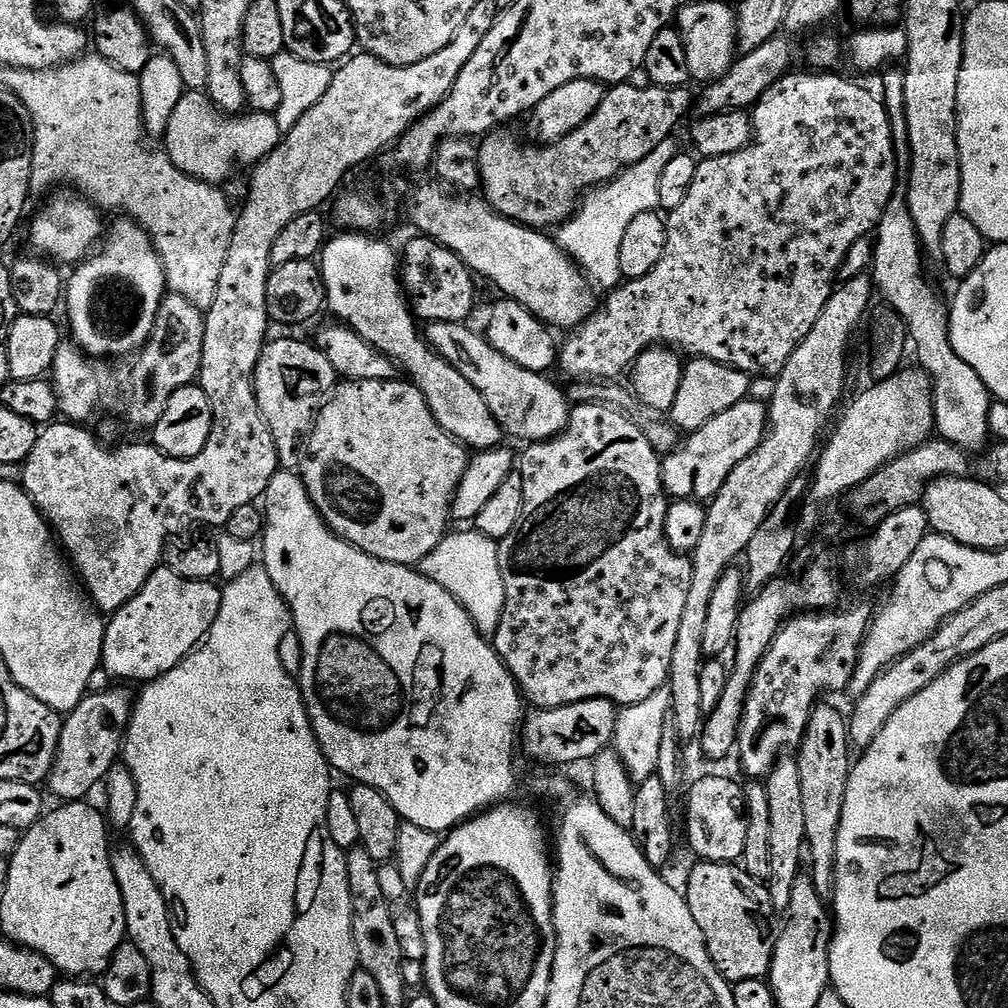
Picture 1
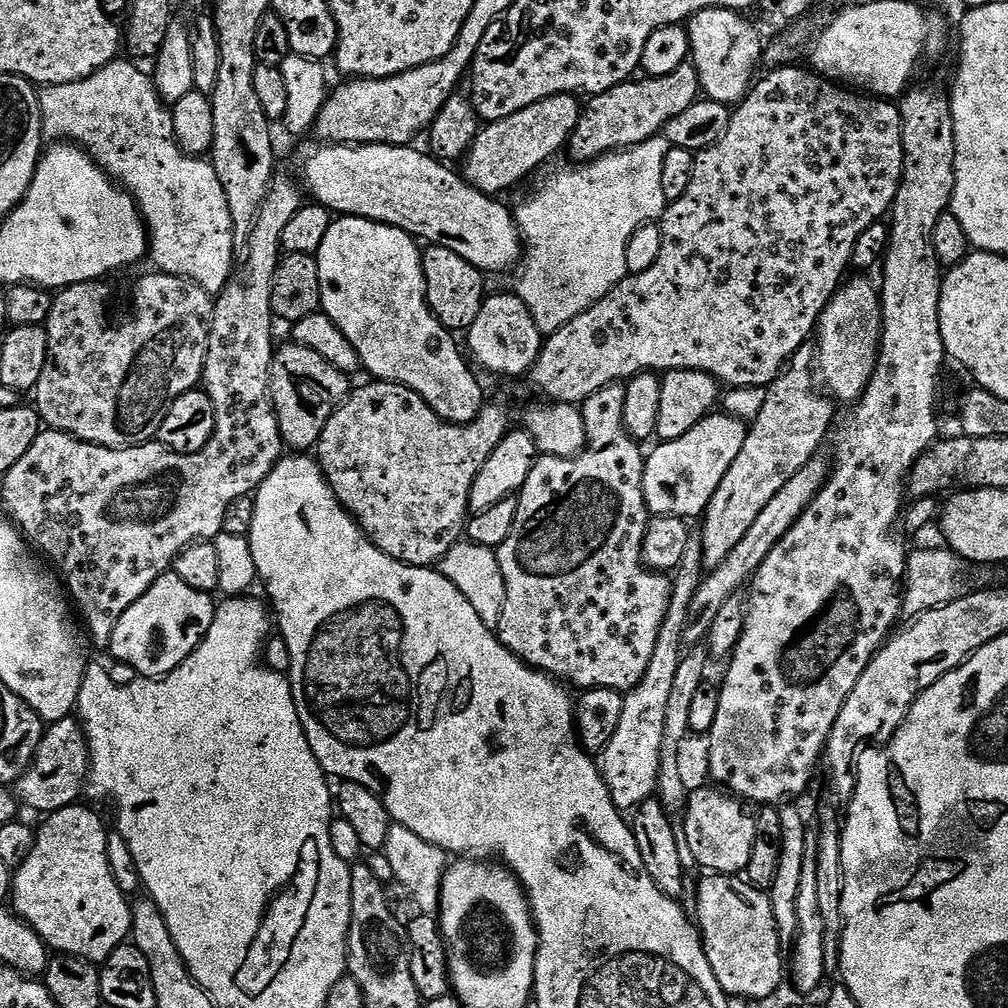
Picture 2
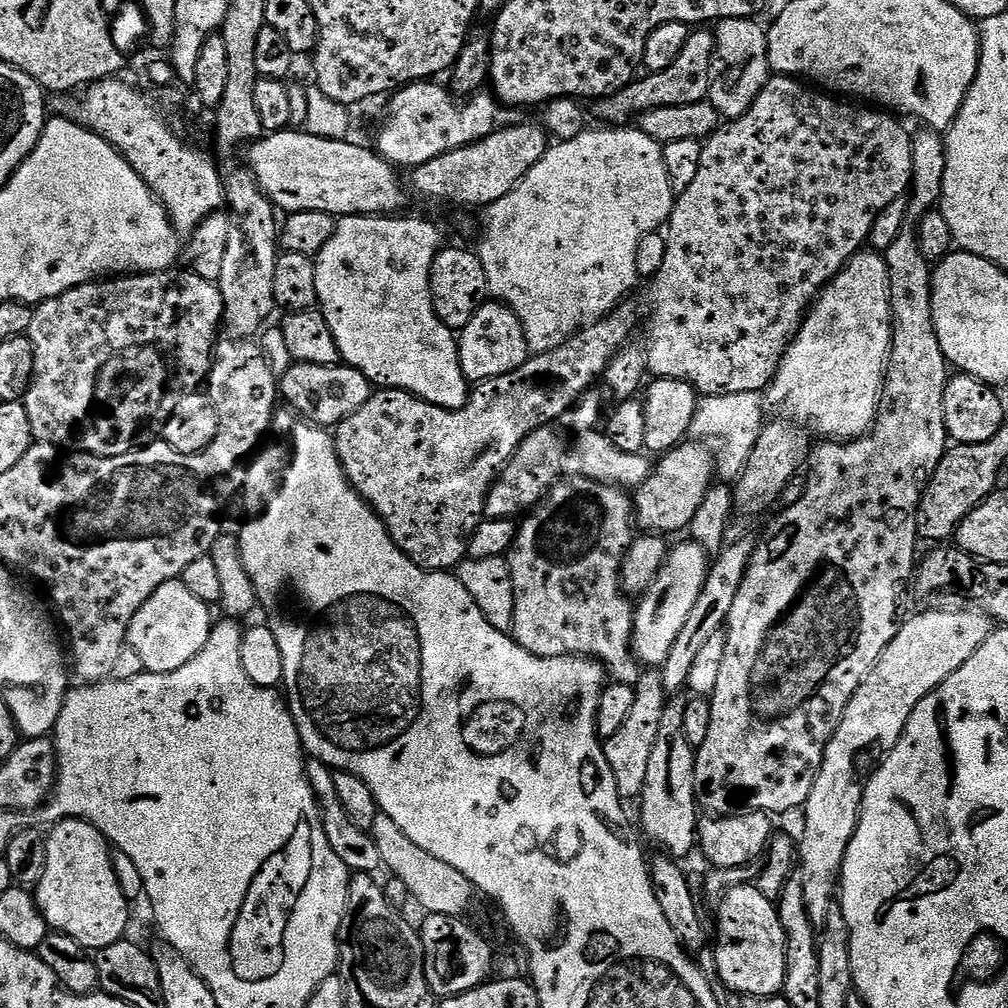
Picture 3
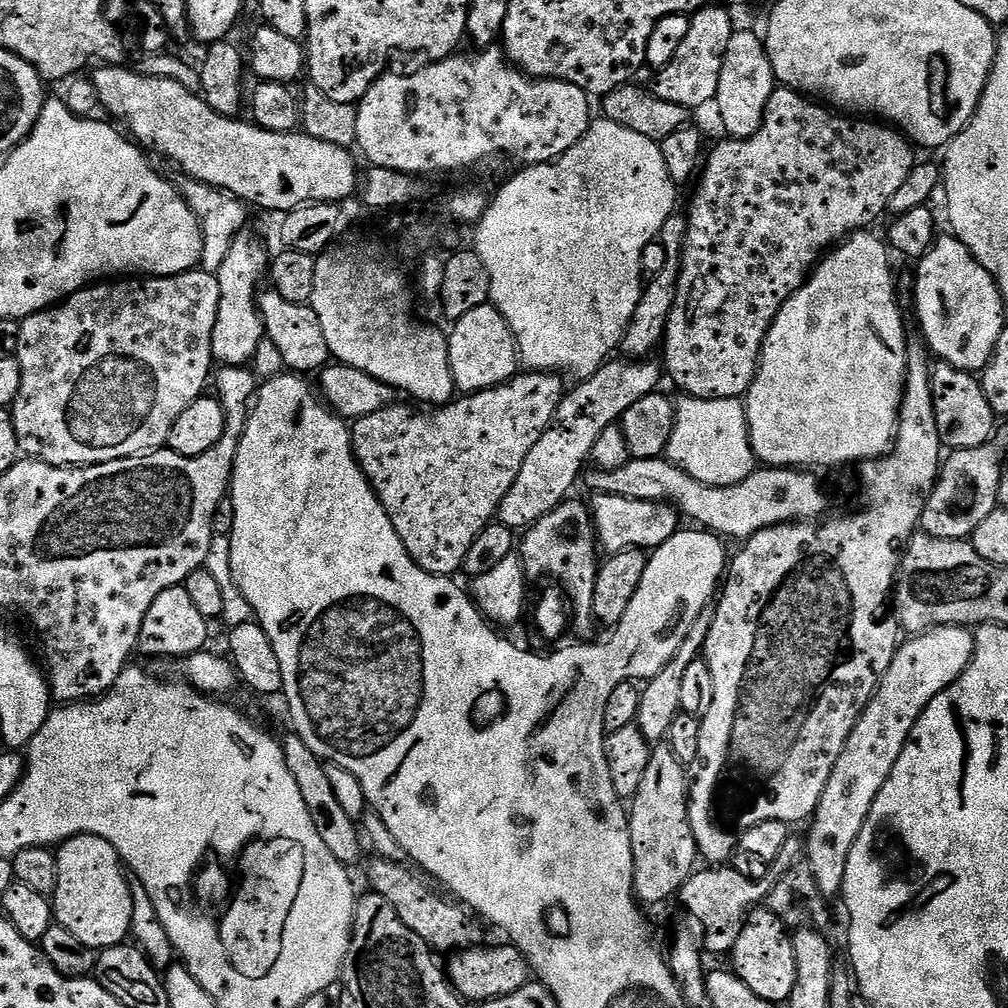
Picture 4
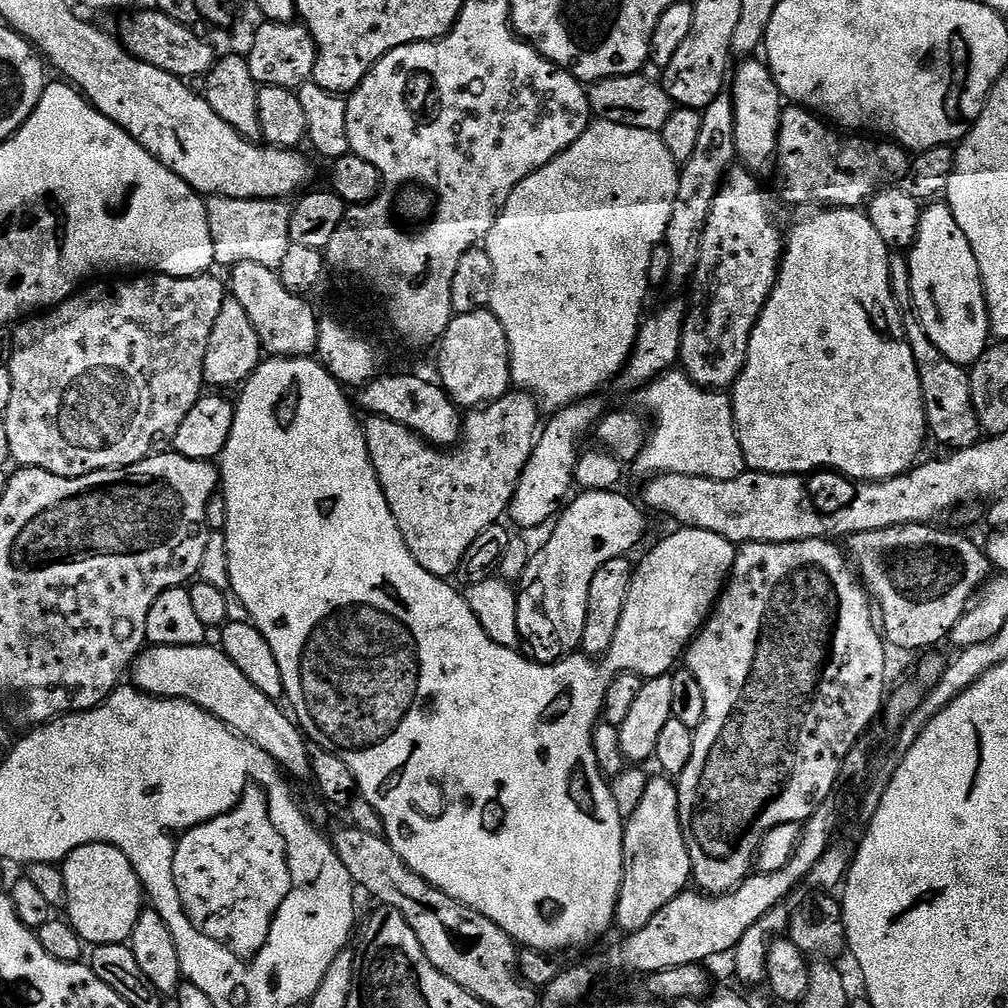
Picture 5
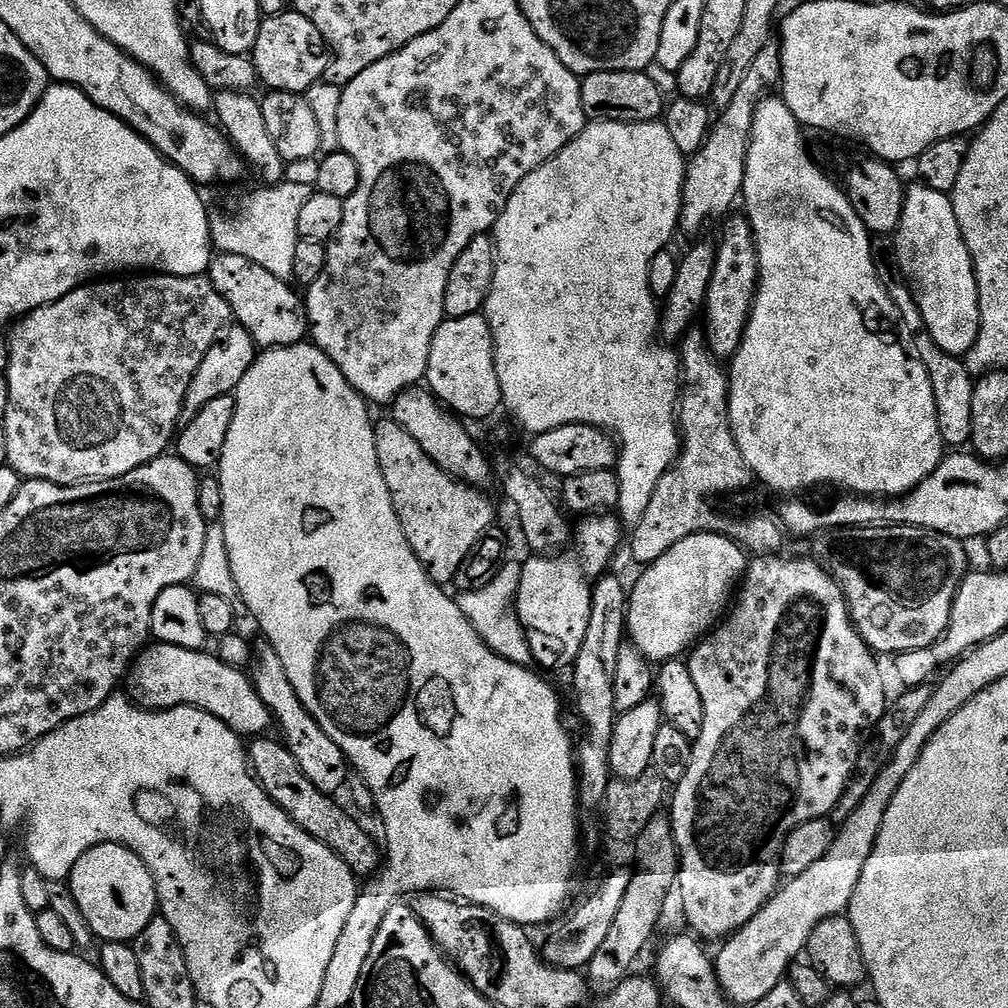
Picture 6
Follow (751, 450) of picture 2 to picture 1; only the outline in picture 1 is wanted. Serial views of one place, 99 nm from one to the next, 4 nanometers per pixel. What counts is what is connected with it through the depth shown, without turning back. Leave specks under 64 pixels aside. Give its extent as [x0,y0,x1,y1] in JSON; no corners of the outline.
[666,274,874,742]

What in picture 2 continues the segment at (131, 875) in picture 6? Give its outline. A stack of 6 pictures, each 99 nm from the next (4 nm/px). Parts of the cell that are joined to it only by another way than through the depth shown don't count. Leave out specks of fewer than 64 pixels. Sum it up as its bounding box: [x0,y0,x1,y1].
[10,802,132,965]

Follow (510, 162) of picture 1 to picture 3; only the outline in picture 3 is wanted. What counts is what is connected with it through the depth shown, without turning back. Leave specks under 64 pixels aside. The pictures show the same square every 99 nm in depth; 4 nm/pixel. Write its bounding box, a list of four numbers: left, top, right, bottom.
[599,26,716,126]

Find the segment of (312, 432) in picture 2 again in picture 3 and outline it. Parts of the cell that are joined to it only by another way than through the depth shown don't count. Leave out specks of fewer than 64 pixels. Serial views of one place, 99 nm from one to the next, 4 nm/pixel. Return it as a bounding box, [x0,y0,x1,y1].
[278,363,374,430]

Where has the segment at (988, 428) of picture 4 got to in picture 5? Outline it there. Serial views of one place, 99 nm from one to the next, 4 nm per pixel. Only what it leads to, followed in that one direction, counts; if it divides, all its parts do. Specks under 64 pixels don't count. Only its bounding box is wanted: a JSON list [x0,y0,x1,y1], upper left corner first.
[888,254,982,450]

